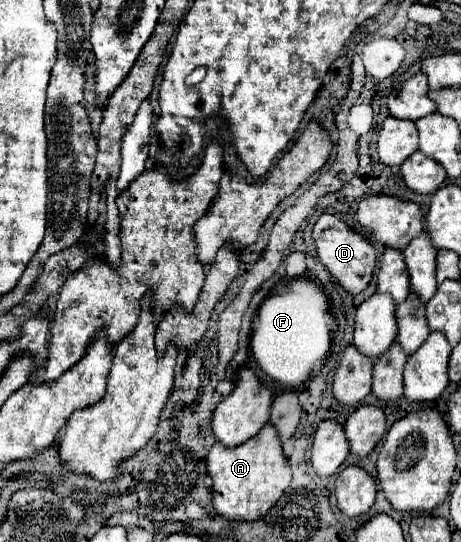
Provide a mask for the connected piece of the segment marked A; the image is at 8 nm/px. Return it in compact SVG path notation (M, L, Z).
M265 424L257 436L239 448L223 448L223 444L215 442L207 456L207 470L213 478L213 506L227 520L251 522L263 518L291 484L291 466L273 424Z

